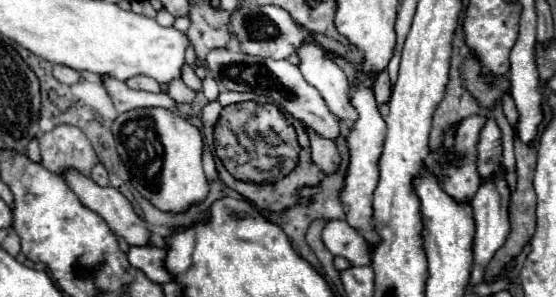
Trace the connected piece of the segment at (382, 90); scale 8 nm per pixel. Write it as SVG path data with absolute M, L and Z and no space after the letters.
M382 71L378 77L376 77L376 83L374 83L374 93L376 93L376 101L378 105L384 105L390 101L390 93L392 93L392 85L390 85L390 77L386 71Z

